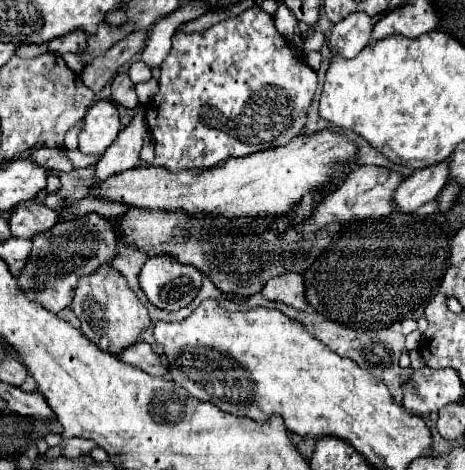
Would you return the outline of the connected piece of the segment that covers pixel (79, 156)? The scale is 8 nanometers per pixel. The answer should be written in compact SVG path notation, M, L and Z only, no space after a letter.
M75 149L75 151L67 151L67 157L73 161L75 167L89 167L97 163L101 155L83 155L79 149Z

